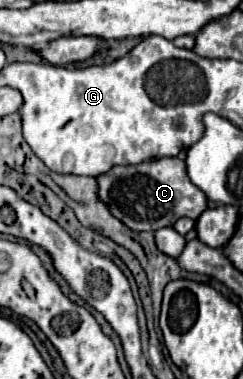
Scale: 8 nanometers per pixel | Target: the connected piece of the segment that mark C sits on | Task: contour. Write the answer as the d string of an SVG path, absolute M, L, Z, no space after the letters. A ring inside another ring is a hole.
M158 158L136 166L118 166L108 174L98 176L98 184L100 200L106 202L110 212L132 230L160 230L172 226L182 216L198 220L208 206L206 194L190 182L186 162L180 158Z

